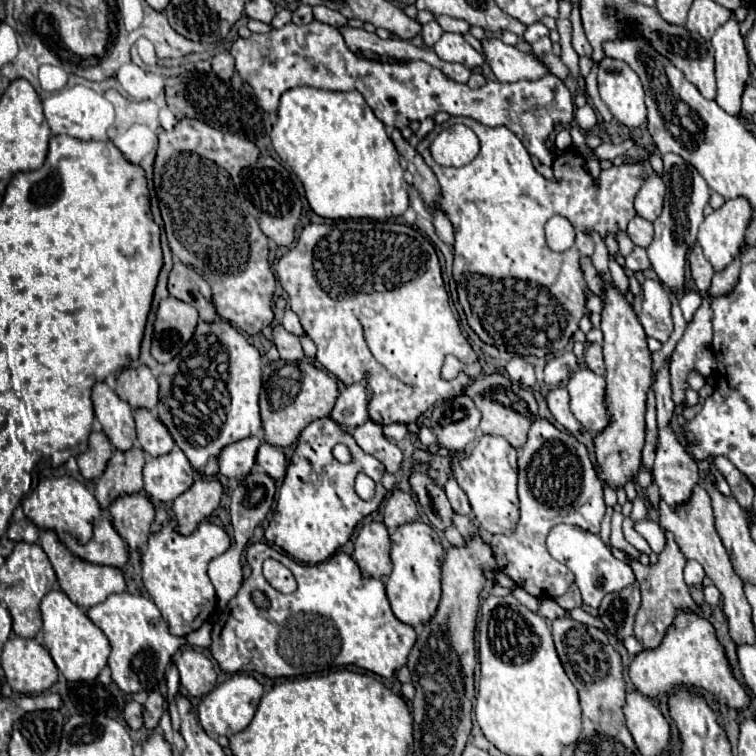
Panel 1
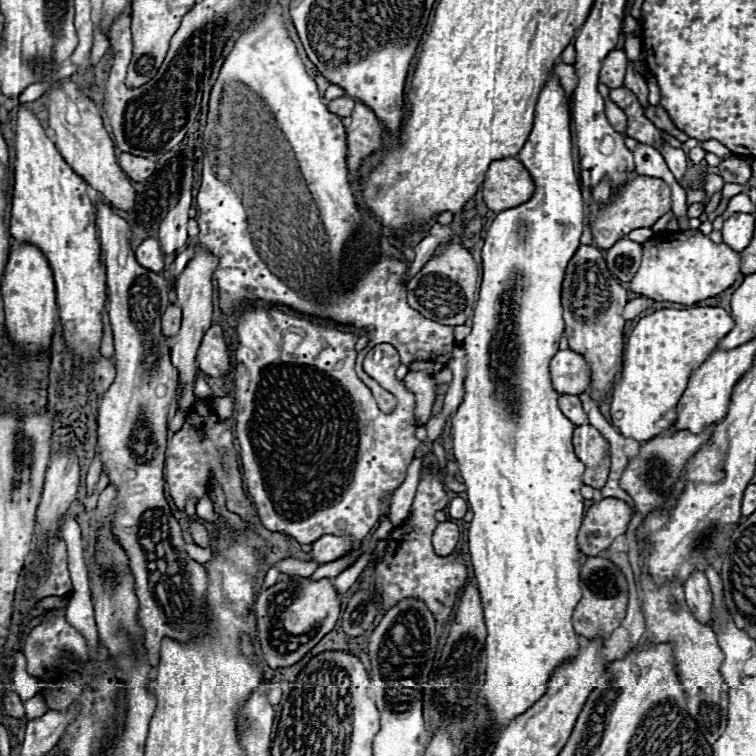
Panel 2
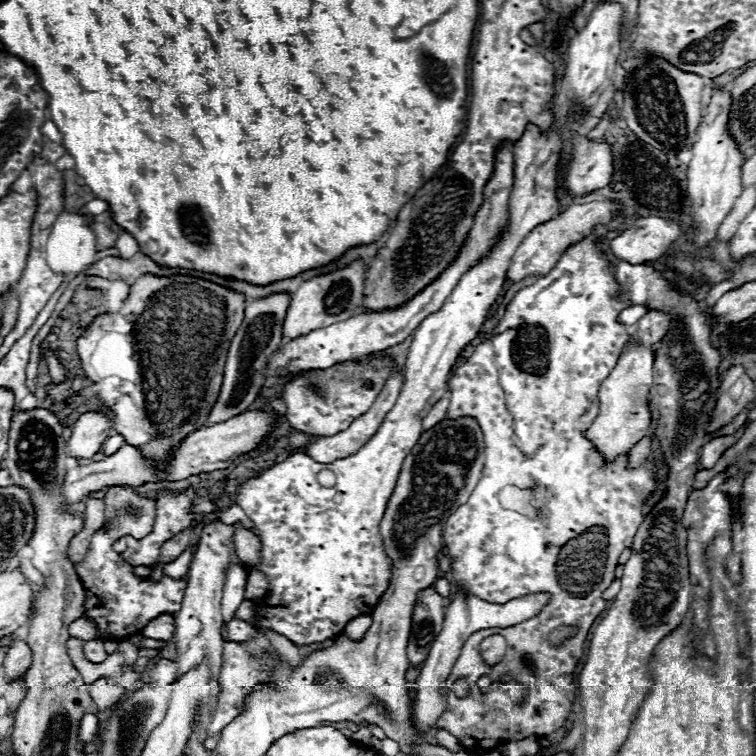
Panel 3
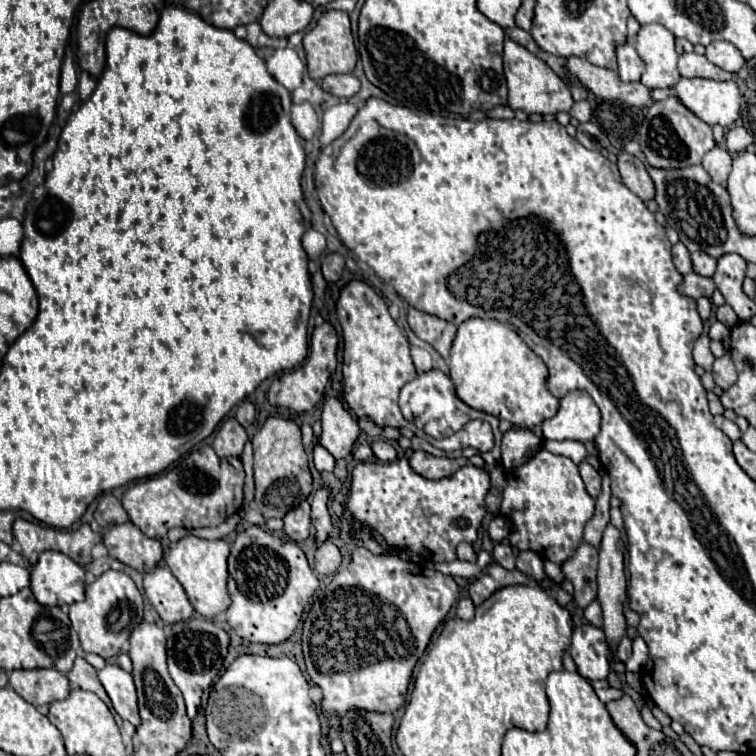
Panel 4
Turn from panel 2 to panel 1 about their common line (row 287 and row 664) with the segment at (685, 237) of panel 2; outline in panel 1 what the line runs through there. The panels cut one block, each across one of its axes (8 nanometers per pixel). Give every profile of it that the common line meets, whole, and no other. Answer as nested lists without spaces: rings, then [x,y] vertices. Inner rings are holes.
[[[680,610],[670,624],[670,630],[666,630],[666,638],[662,638],[660,646],[634,656],[630,664],[630,680],[644,696],[656,700],[684,686],[688,690],[696,688],[714,694],[718,704],[732,710],[746,710],[750,706],[750,694],[734,678],[724,646],[716,638],[714,626],[694,610]]]

